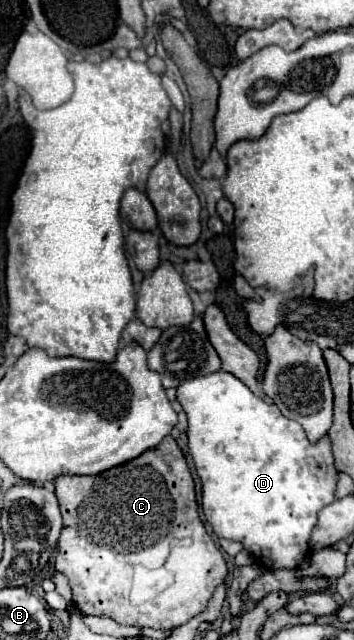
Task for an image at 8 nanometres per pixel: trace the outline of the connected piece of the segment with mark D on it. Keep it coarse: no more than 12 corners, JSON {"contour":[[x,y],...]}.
{"contour":[[216,371],[178,385],[206,521],[266,569],[336,499],[324,435]]}

